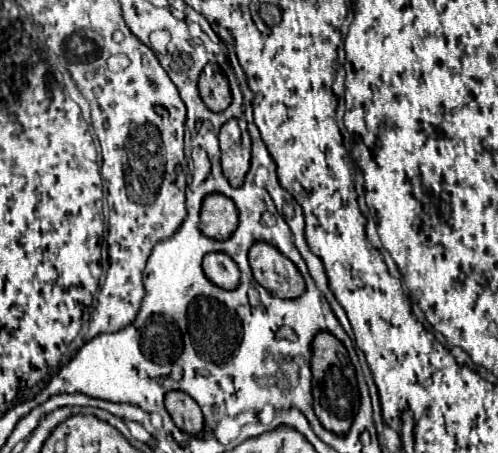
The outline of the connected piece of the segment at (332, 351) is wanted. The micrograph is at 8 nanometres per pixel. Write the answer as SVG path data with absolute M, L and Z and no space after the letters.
M320 331L312 341L312 393L314 393L314 411L320 423L338 435L344 435L358 411L360 405L360 393L356 383L354 367L350 367L350 359L346 353L346 347L340 339L336 339L328 331Z

